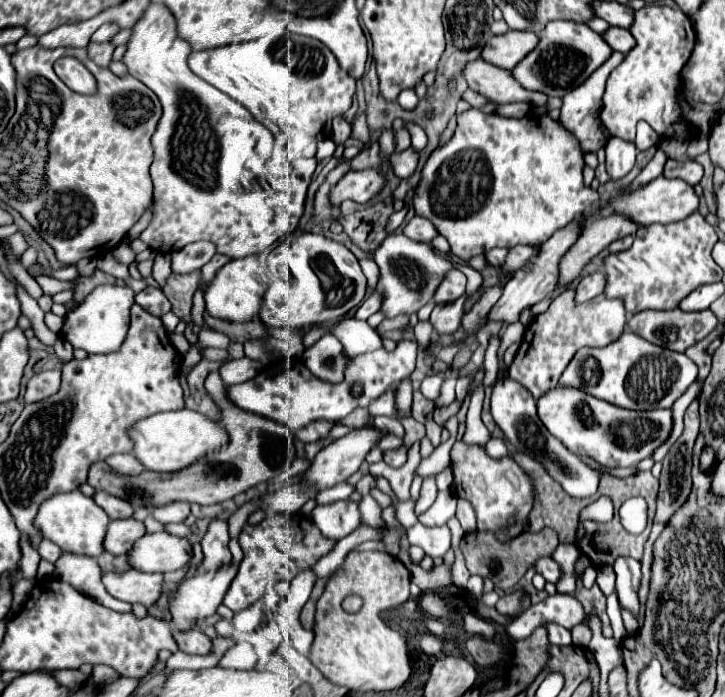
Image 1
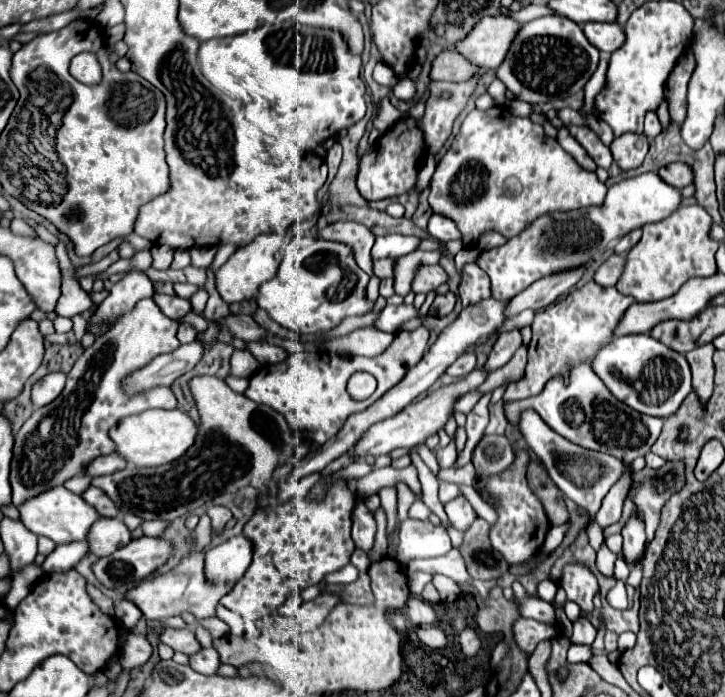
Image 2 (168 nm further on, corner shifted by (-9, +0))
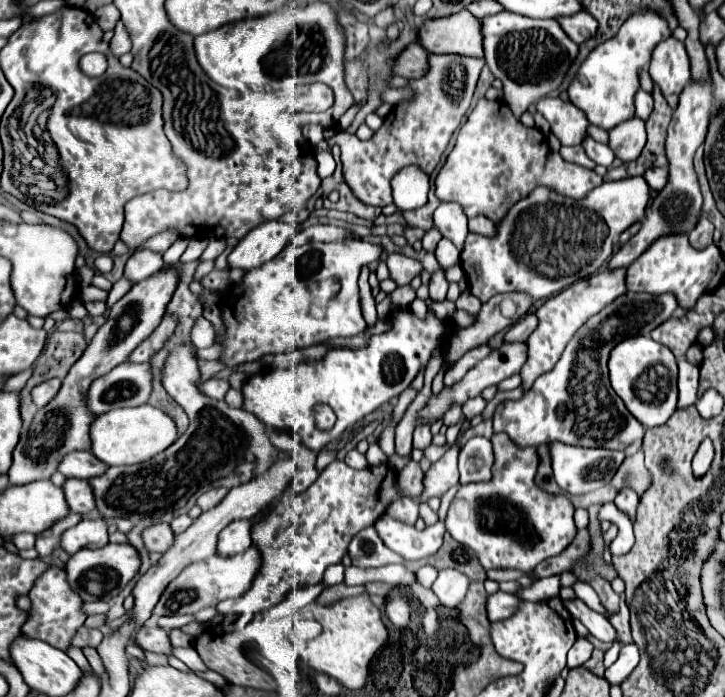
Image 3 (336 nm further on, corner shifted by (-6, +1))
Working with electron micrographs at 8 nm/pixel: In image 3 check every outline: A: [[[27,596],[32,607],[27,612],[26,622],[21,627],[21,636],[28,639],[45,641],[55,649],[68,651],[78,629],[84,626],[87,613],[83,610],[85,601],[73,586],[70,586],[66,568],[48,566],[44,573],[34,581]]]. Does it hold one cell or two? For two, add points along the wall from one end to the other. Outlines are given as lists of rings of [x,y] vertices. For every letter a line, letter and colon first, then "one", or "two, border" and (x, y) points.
A: one

